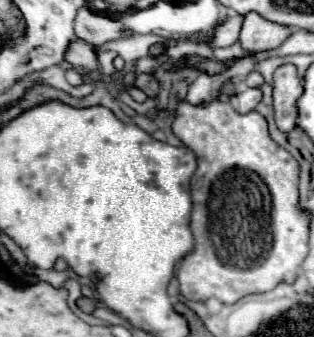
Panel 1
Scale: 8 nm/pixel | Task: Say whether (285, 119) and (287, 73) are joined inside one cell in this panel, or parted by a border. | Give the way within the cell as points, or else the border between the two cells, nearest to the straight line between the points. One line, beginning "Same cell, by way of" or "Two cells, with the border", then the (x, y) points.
Same cell, by way of (288, 99)

